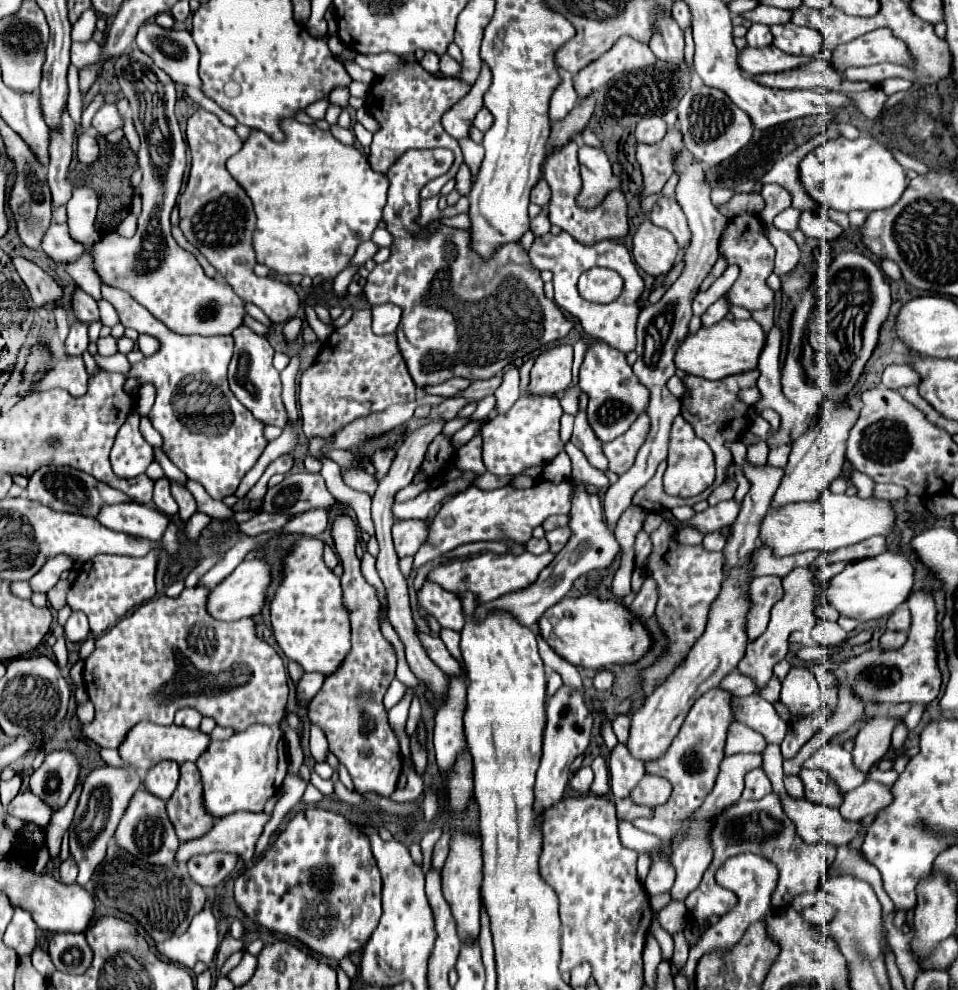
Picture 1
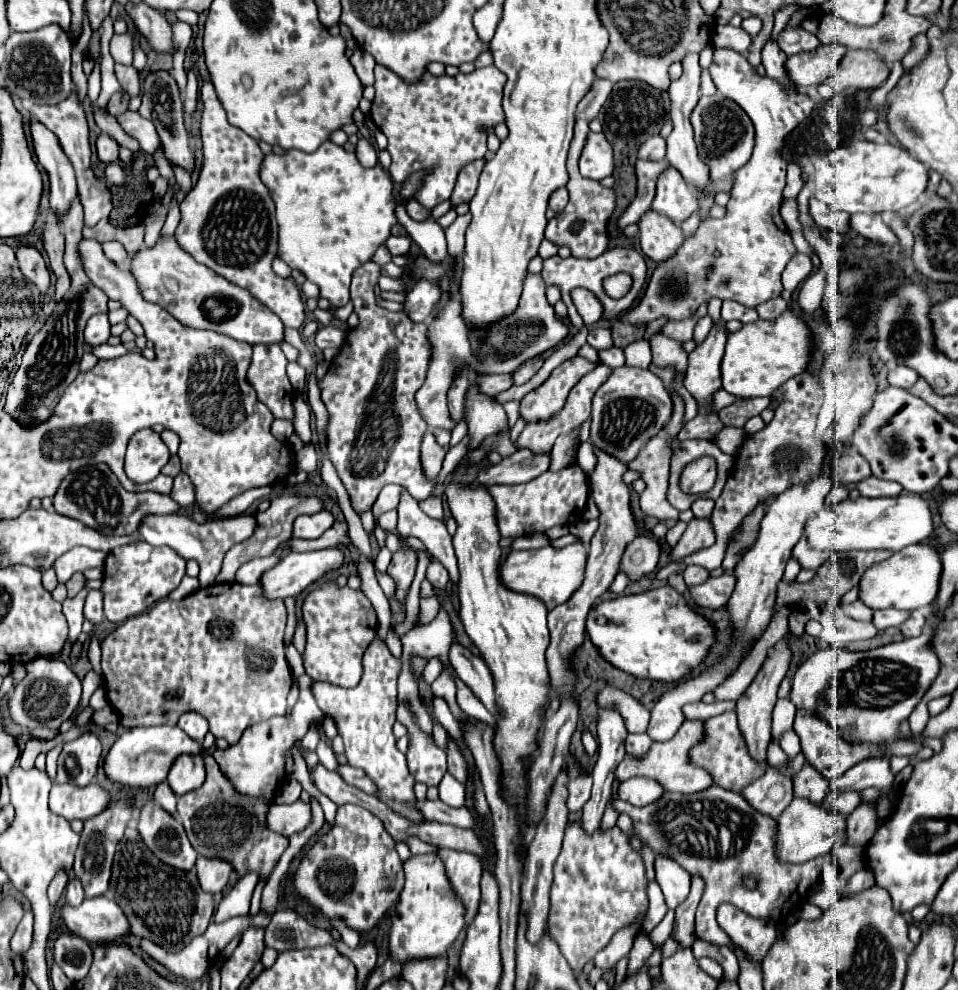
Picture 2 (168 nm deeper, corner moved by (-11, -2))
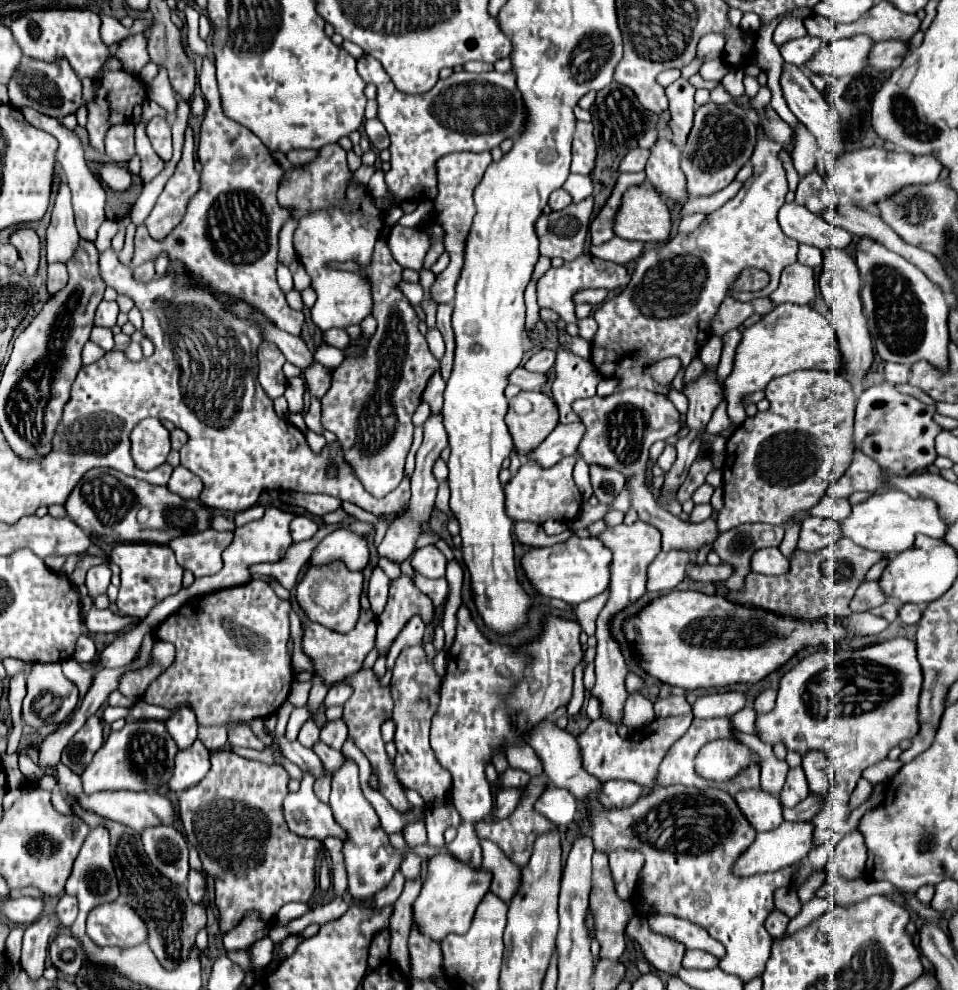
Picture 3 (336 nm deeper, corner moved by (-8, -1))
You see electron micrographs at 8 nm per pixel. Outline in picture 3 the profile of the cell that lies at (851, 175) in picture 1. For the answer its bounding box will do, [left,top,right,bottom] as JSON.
[823,146,941,208]

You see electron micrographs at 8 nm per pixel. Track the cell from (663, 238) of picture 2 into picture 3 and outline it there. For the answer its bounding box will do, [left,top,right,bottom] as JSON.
[615,184,671,242]

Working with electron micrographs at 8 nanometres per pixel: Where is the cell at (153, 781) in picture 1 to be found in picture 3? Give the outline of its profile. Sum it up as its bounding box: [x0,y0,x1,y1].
[169,740,209,792]

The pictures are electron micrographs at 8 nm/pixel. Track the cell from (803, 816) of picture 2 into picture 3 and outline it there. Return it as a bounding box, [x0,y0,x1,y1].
[735,822,815,876]

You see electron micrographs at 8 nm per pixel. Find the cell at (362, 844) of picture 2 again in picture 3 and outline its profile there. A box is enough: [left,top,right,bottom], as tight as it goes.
[331,760,448,904]

